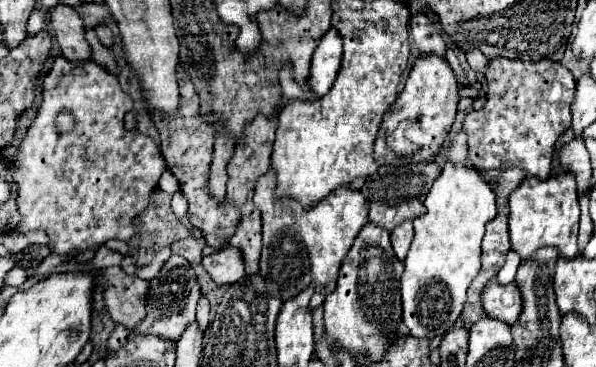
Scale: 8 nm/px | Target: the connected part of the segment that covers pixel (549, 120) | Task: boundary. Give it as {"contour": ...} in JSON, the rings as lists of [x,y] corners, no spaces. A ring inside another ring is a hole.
{"contour":[[[493,57],[491,65],[485,73],[487,79],[487,103],[481,109],[473,109],[467,113],[463,121],[463,131],[467,133],[467,149],[469,149],[469,163],[479,171],[491,169],[511,169],[521,167],[527,175],[535,175],[545,179],[549,175],[551,155],[555,141],[561,133],[571,127],[571,103],[575,93],[575,79],[561,63],[553,61],[537,61],[537,63],[523,63]]]}

